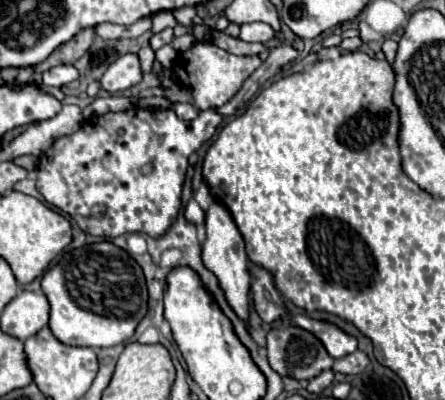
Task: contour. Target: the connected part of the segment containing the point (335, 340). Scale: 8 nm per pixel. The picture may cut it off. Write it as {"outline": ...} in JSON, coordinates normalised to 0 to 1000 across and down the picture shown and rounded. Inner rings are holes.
{"outline":[[[688,785],[665,790],[656,805],[665,815],[674,815],[674,820],[697,825],[701,835],[710,835],[724,850],[724,860],[733,865],[733,875],[737,875],[737,885],[746,895],[764,895],[764,890],[778,890],[778,885],[787,885],[787,880],[800,875],[800,845],[787,840],[787,835],[778,835],[773,825],[764,825],[746,805],[706,800],[706,795],[688,790]]]}

